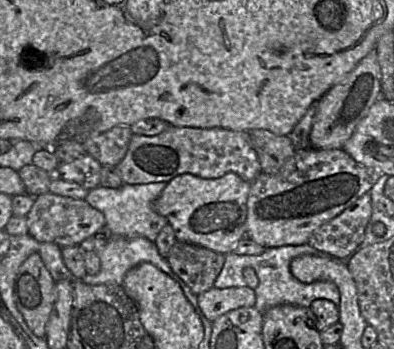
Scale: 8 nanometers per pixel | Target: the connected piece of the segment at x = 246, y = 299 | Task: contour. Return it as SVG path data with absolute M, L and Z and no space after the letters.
M213 287L197 296L200 316L211 322L229 311L253 307L255 302L255 291L249 287Z

